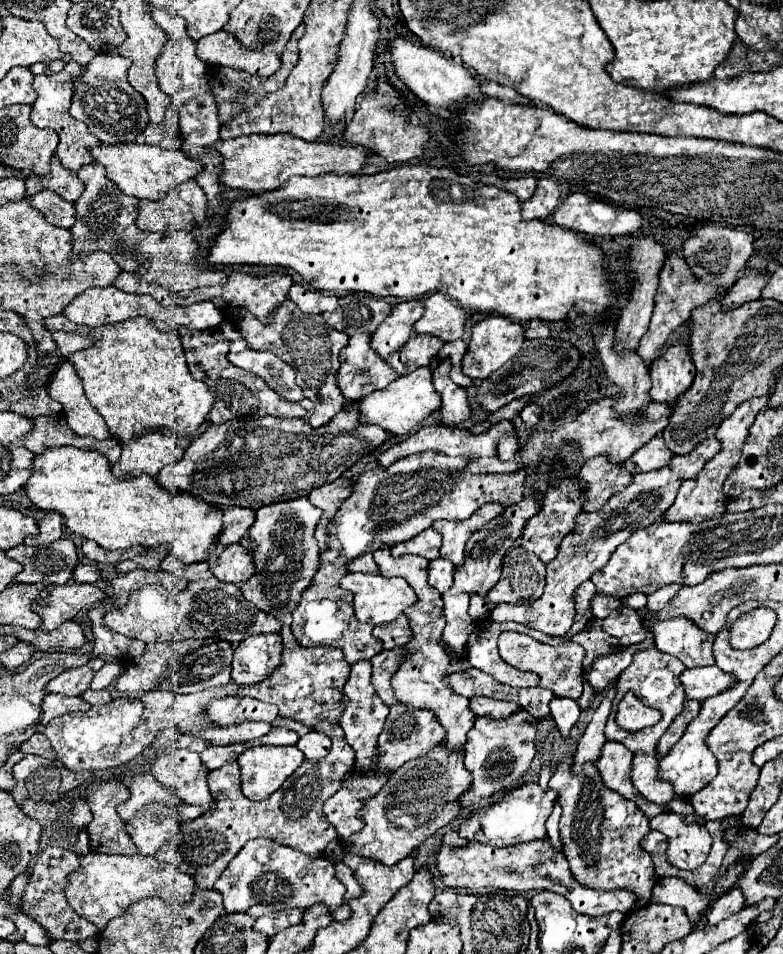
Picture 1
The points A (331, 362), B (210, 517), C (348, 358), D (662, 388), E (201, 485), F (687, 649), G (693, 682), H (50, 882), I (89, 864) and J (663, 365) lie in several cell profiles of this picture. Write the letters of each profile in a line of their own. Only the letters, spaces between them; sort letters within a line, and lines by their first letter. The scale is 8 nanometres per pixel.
A
B
C
D J
E
F
G
H
I

